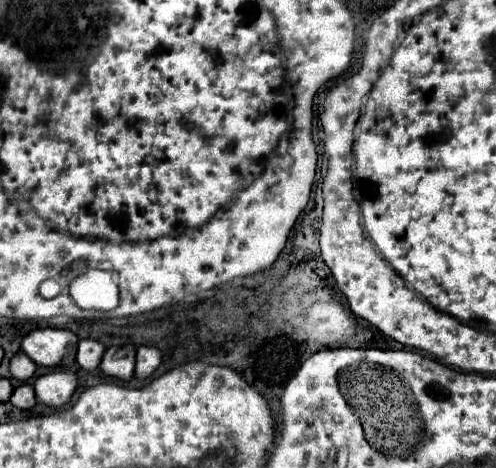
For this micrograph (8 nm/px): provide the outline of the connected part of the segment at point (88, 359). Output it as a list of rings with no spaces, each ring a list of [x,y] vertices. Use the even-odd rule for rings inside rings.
[[[82,339],[78,343],[78,357],[76,363],[84,369],[84,371],[94,371],[100,365],[100,359],[104,355],[106,347],[94,339]]]

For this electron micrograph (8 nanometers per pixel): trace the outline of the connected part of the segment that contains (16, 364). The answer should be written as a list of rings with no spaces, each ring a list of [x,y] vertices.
[[[16,353],[12,359],[10,359],[10,373],[14,379],[18,381],[28,381],[36,371],[36,363],[32,363],[32,359],[28,359],[24,353]]]

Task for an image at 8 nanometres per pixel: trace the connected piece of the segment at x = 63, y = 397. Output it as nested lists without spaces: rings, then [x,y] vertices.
[[[52,371],[34,381],[36,399],[48,407],[62,407],[70,401],[76,389],[76,375],[72,371]]]

